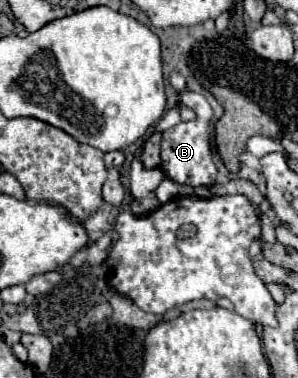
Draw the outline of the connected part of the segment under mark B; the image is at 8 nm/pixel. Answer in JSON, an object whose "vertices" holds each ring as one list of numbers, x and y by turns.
{"vertices":[[182,91,180,93,180,103,190,107,196,117,192,121,182,121,178,123,176,127,168,129,162,133,162,143,160,143,160,169,164,171,166,179,172,179,176,183,182,183,182,185,192,185,192,187,198,187,198,185,214,185,214,179,218,175,218,169,216,169,216,163,214,163,214,153,212,153,212,147,210,147,210,127,212,127,212,109,208,105,208,101,204,99,204,95,200,93,194,93,194,91]]}

